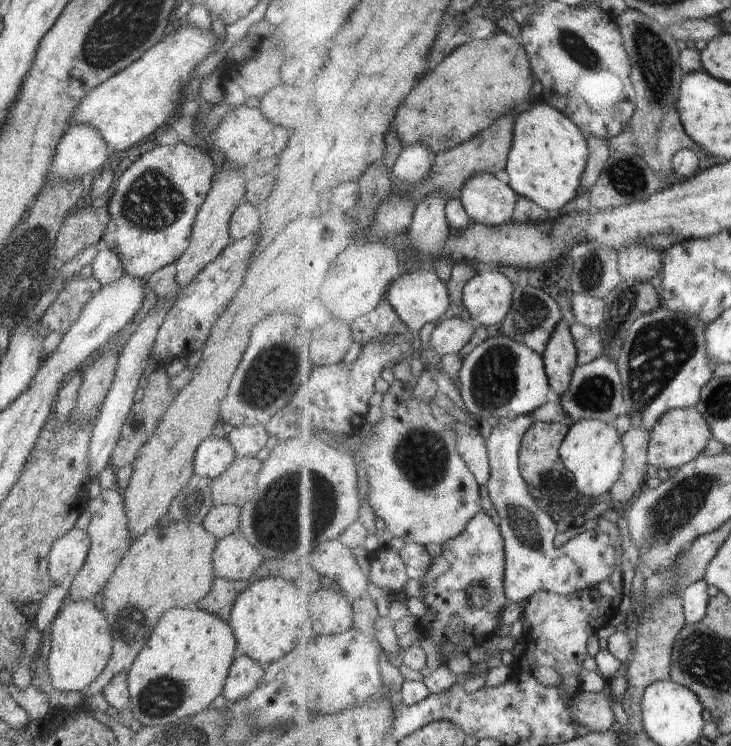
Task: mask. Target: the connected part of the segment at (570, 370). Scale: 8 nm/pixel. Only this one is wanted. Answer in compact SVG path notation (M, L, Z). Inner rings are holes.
M566 322L560 323L554 332L544 356L552 390L562 397L570 390L574 373L580 365L577 341Z

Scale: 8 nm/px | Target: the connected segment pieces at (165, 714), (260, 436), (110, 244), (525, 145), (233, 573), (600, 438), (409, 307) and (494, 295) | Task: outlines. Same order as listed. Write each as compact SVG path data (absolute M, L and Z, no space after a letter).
M179 607L166 611L127 672L133 718L144 727L157 727L210 707L223 694L236 647L230 625L214 613Z
M263 424L233 427L227 434L227 440L232 444L236 455L253 456L272 443Z
M183 141L174 145L157 144L124 170L115 182L114 192L106 207L109 222L102 236L102 241L120 259L124 273L132 278L144 279L182 256L188 248L198 209L206 200L215 172L216 164L206 151Z
M546 100L535 102L530 110L519 112L507 168L511 179L509 184L513 185L520 197L530 198L551 213L558 214L582 190L590 162L590 150L584 134L570 116Z
M238 530L217 541L212 558L214 576L231 581L249 581L264 562L257 548Z
M583 420L571 425L569 435L562 443L561 456L576 476L580 493L595 501L598 496L611 492L625 471L625 436L615 425L602 420Z
M427 268L403 272L389 290L388 297L414 336L418 336L426 324L438 320L453 304L449 283L442 280L436 272L430 272Z
M485 268L466 285L464 305L475 323L498 329L513 311L516 286L506 274Z

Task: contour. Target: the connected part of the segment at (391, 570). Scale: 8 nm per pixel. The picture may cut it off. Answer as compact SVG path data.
M390 546L382 550L371 565L369 579L388 593L404 592L410 582L410 575L401 552Z

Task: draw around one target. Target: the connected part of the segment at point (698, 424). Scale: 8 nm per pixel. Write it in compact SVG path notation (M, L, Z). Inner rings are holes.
M674 409L667 412L658 426L652 430L649 448L649 464L658 469L666 468L671 473L676 472L706 453L712 442L713 428L709 420L696 409Z

